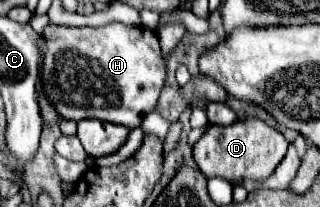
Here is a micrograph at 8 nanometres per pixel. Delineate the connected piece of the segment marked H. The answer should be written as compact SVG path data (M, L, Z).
M114 21L102 27L48 25L44 37L44 85L60 119L100 119L140 127L142 117L156 107L166 67L154 31Z

